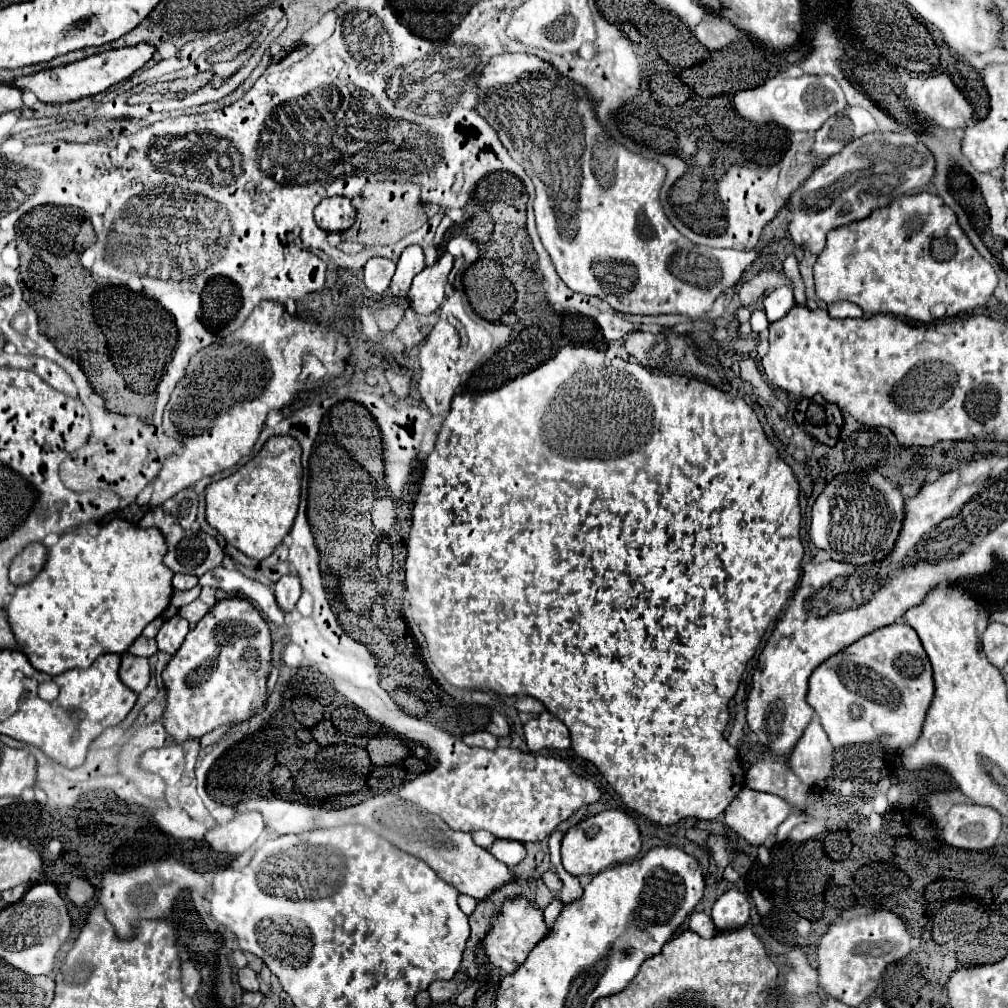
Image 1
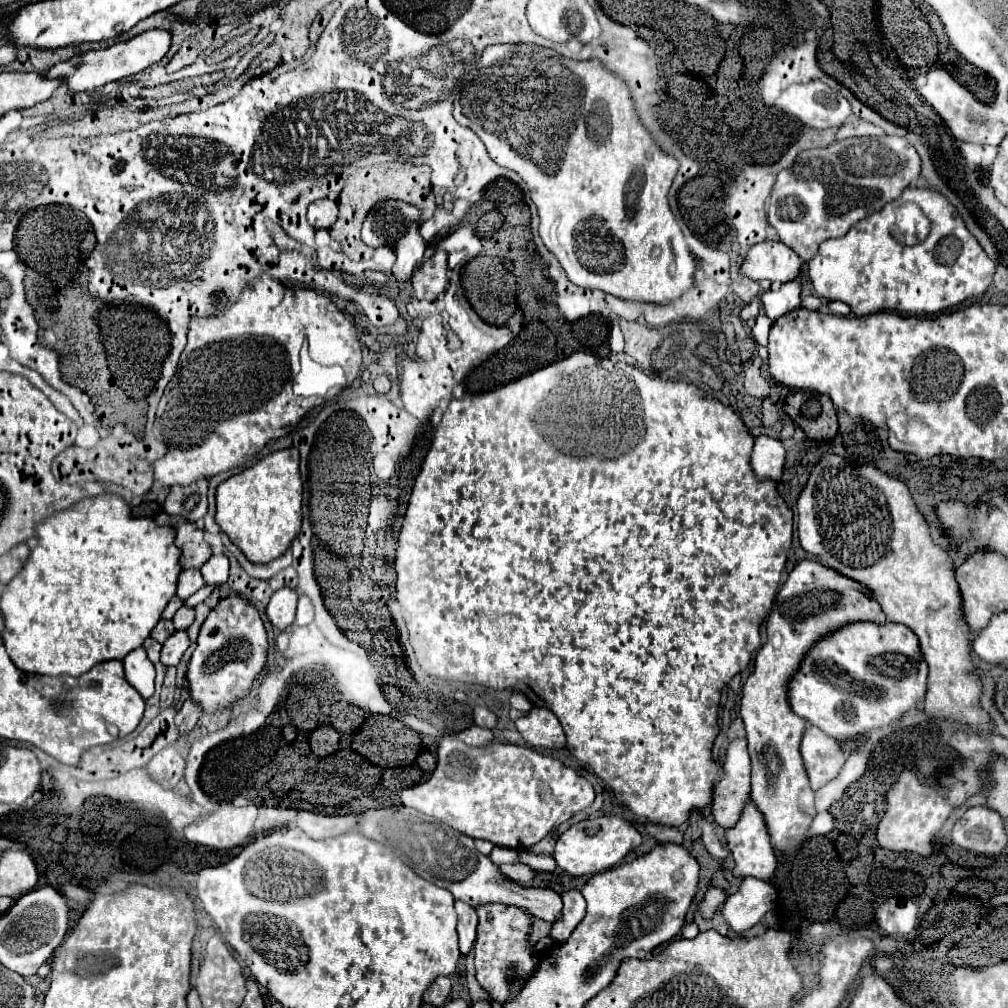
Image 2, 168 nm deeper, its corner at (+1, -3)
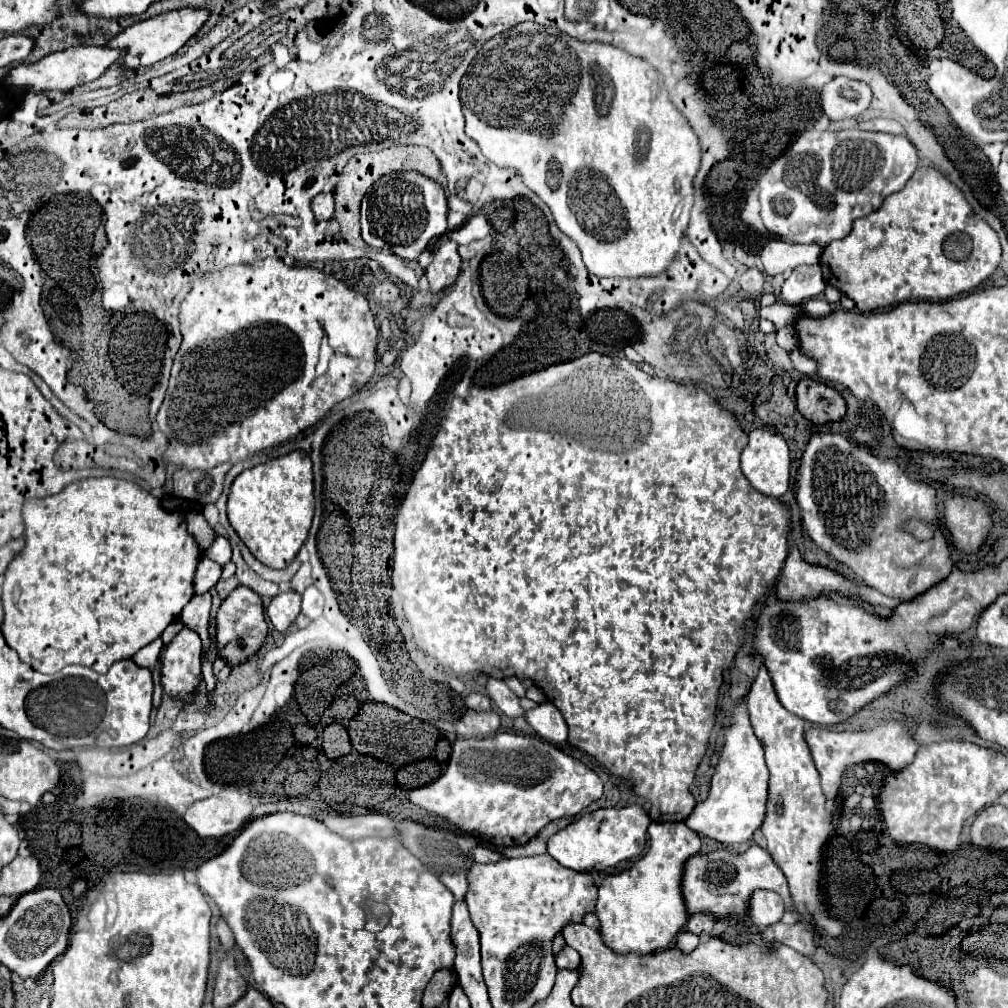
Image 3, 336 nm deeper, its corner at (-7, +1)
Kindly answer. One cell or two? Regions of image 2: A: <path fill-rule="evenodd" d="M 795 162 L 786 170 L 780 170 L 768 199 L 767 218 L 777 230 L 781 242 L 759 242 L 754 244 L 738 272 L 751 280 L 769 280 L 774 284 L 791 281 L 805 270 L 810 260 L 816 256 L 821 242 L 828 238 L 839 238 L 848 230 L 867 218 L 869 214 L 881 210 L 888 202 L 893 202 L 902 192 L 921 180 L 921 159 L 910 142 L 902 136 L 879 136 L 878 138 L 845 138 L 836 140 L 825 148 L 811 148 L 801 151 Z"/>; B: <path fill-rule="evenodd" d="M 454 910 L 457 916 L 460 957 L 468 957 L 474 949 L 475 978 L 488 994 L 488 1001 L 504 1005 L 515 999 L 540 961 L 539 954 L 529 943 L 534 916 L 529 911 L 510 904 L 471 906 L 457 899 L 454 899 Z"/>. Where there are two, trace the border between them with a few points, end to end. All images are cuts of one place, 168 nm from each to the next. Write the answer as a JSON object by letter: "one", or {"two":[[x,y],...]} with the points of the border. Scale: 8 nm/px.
{"A":{"two":[[781,242],[793,249],[807,263]]},"B":{"two":[[474,906],[473,909],[477,917],[473,942],[474,948]]}}

